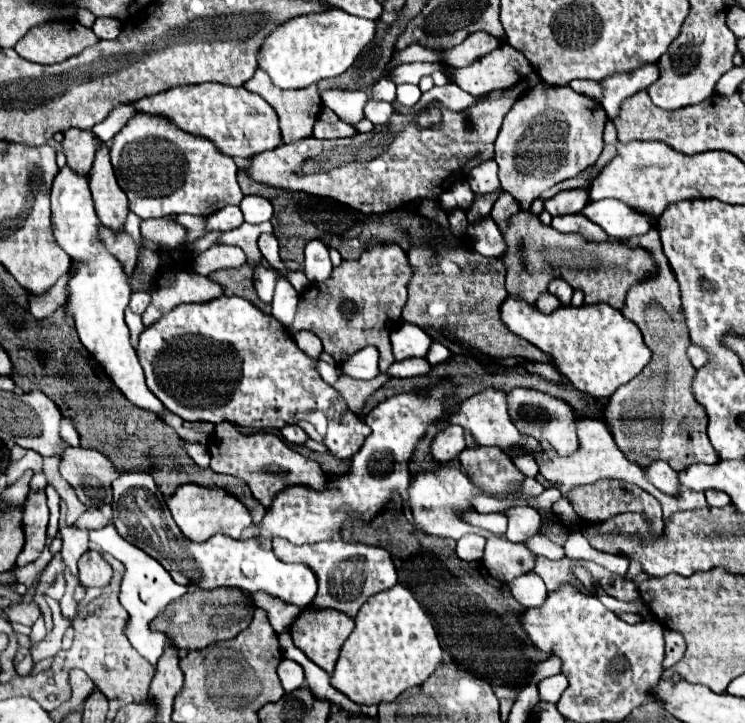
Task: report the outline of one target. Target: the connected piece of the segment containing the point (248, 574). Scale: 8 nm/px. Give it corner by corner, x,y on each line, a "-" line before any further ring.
122,472
112,483
112,506
113,508
118,506
112,522
116,528
120,524
124,524
126,528
130,526
128,540
132,540
136,546
146,550
150,556
158,558
166,566
166,570
172,570
172,574
180,574
180,576
172,576
178,584
202,584
204,590
212,590
220,586
232,586
232,588
240,588
246,592
262,590
270,596
276,596
278,600
286,604
296,604
298,608
308,606
312,602
312,596
316,596
316,588
318,588
316,574
306,564
288,564
288,562
278,560
274,552
260,550
256,536
248,540
234,540
224,534
216,534
208,542
192,544
176,528
174,520
170,518
170,512
166,512
164,506
158,508
158,518
164,518
164,524
156,524
150,518
150,514
146,514
138,506
128,510
126,504
132,502
134,496
142,496
146,490
150,490
152,494
160,498
160,492
149,472

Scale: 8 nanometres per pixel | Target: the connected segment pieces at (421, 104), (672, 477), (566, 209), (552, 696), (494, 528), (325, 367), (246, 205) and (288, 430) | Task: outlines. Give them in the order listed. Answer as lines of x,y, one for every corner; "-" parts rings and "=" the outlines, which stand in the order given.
446,84
442,88
434,86
428,94
422,94
421,99
413,107
401,106
398,112
402,114
413,114
425,109
432,101
438,100
444,108
452,110
452,112
460,112
464,108
470,108
472,104
484,100
488,96
472,96
468,92
464,92
462,88
458,88
456,84
=
654,460
644,468
644,476
662,492
676,494
678,490
678,474
662,460
=
592,170
592,174
588,176
588,184
582,188
574,188
574,190
562,190
558,192
554,198
544,202
544,210
548,210
552,216
564,216
564,214
578,214
588,202
588,192
590,192
590,184
596,178
598,170
=
562,674
546,678
538,684
539,701
556,704
567,687
568,680
=
468,512
464,516
470,524
474,526
480,526
480,528
486,528
494,534
504,534
506,532
506,524
508,524
508,518
504,512
494,512
494,514
478,514
478,512
=
318,360
318,362
316,362
316,370
320,372
320,376
322,376
328,384
334,384
334,382
338,380
338,376
340,376
340,368
338,368
338,366
330,366
330,364
326,364
324,360
=
244,196
240,210
244,214
244,220
250,224
260,224
260,222
272,220
272,214
274,214
272,204
262,196
=
288,424
288,426
284,426
280,432
282,432
282,436
284,436
288,442
292,442
292,444
304,444
306,438
308,438
308,434
306,434
300,426
296,426
296,424

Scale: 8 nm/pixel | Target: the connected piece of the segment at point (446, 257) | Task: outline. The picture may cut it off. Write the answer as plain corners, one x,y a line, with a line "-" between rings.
436,244
434,248
426,246
412,246
408,250
408,260
412,266
412,280
408,284
408,302
402,310
402,320
420,326
422,330
434,328
438,334
442,330
450,330
454,340
468,344
474,350
480,350
482,354
488,354
492,358
526,358
534,362
550,362
546,352
540,352
534,344
528,344
528,340
516,336
514,332
508,332
504,328
504,322
500,320
500,304
506,300
506,268
500,258
484,258
472,248
448,248
444,244

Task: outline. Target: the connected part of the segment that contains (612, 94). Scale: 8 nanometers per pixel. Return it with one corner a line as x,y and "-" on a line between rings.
646,64
632,72
616,72
616,76
606,76
604,80
600,80
600,86
602,86
600,104
604,106
608,118
614,118
618,114
624,98
648,88
650,84
656,82
658,76
660,76
658,66

